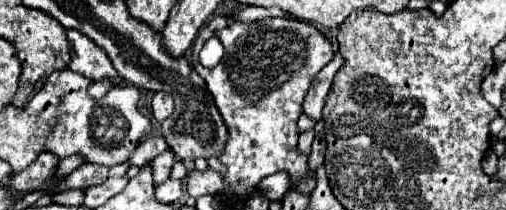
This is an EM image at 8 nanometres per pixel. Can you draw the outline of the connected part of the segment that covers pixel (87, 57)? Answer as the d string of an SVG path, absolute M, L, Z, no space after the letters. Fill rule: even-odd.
M66 29L66 35L72 45L72 61L68 65L70 71L80 73L92 81L104 77L110 77L114 83L122 81L116 69L112 67L108 55L92 39L82 35L80 31L70 31L70 29Z

